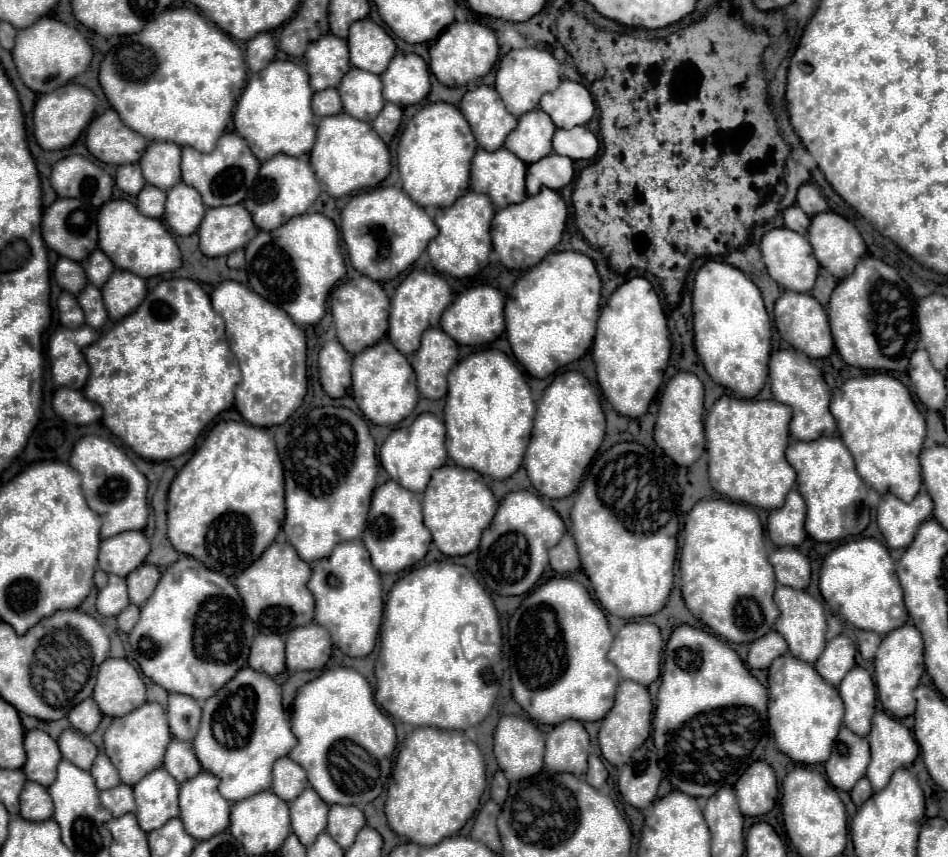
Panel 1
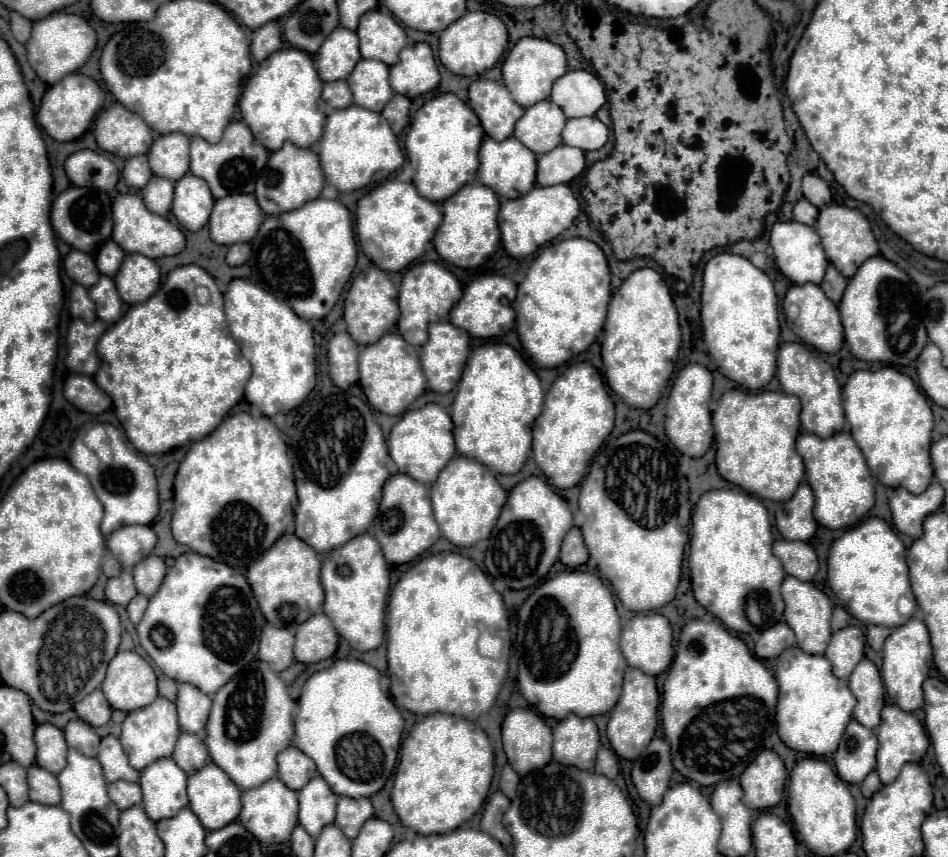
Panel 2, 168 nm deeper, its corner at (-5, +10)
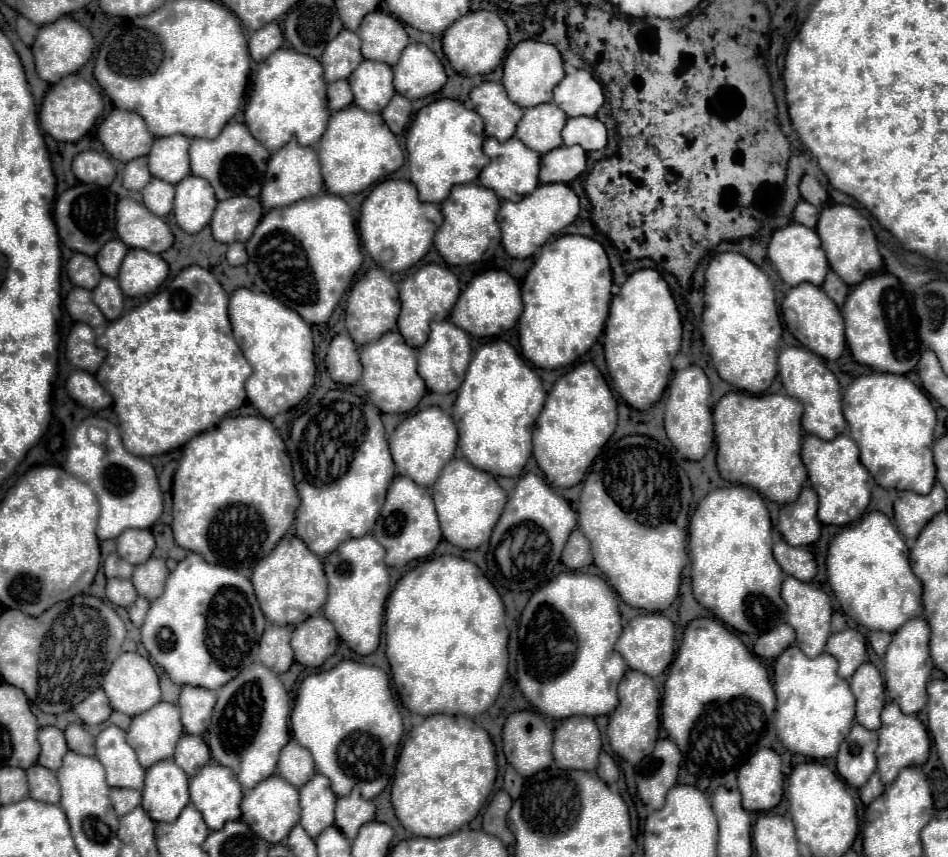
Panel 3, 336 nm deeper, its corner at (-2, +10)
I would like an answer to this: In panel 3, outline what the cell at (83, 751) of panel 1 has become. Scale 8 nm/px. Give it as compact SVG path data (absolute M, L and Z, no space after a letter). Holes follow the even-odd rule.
M68 725L66 731L66 743L72 751L80 753L80 755L94 755L94 737L82 727L82 725Z

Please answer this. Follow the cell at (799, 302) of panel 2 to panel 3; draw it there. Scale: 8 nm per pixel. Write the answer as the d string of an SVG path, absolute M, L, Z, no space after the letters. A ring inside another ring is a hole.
M800 283L798 287L794 287L782 301L782 315L784 321L790 329L790 333L812 353L834 361L842 355L845 350L846 341L844 333L844 319L840 309L836 307L836 303L816 285L812 283Z

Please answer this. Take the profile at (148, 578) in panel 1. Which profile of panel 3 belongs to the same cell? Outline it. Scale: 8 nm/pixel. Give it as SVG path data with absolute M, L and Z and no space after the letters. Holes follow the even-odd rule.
M150 557L148 561L134 567L132 583L134 583L138 595L146 597L148 601L154 601L164 591L166 575L168 575L168 569L166 569L164 559Z

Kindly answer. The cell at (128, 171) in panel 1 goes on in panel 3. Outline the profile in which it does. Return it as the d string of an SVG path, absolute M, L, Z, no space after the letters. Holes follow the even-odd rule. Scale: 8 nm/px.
M140 157L136 161L128 161L122 173L124 179L124 187L128 191L140 191L144 189L144 185L152 179L152 175L148 173L148 165L146 165L146 157Z

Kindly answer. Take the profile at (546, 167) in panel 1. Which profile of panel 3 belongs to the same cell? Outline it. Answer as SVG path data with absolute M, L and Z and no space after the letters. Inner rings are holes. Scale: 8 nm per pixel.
M580 145L556 147L542 155L540 183L570 183L586 169L586 151Z

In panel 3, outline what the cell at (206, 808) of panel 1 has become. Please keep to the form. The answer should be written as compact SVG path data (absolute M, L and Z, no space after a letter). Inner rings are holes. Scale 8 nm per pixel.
M208 763L190 779L190 799L210 829L222 829L226 821L240 817L242 787L232 769Z

